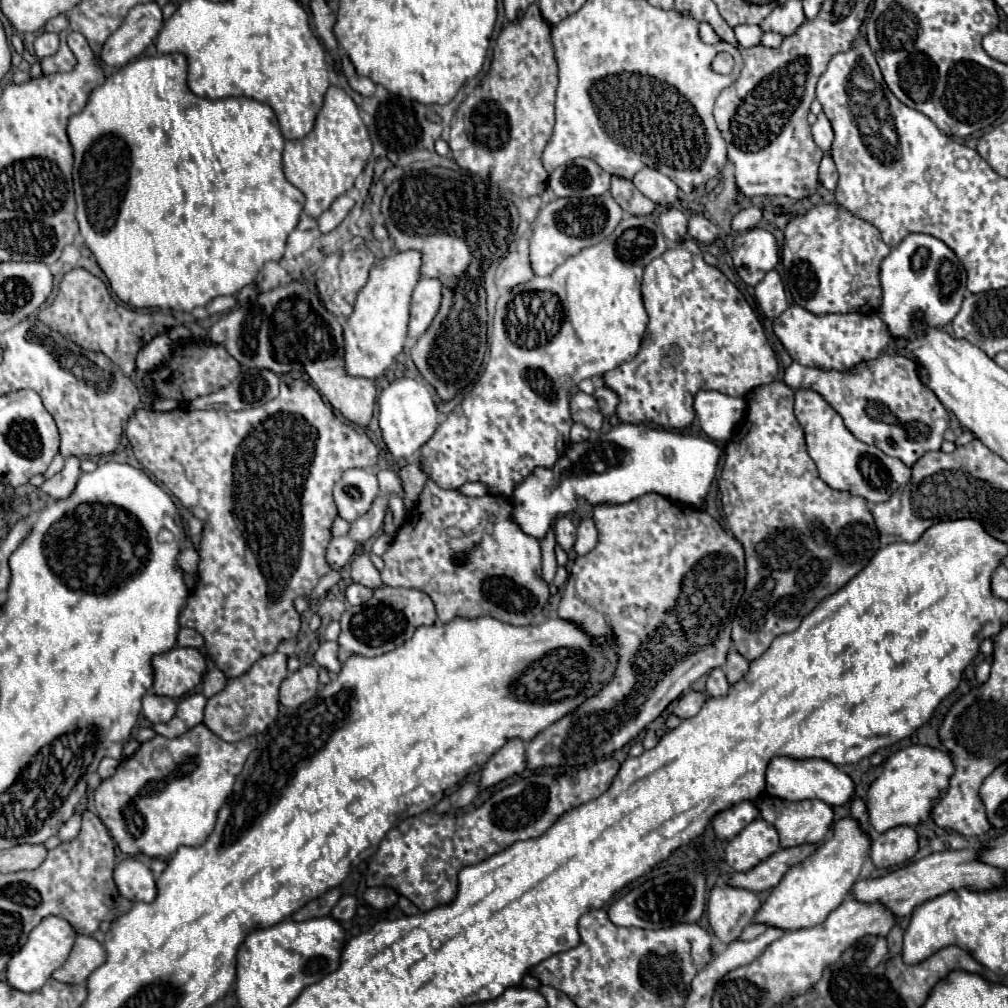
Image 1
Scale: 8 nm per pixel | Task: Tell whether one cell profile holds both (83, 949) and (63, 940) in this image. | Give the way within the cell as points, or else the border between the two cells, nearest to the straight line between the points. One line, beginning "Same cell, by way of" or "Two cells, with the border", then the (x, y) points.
Two cells, with the border (52, 978), (52, 974), (59, 967), (62, 967), (69, 958), (73, 945), (80, 934)

